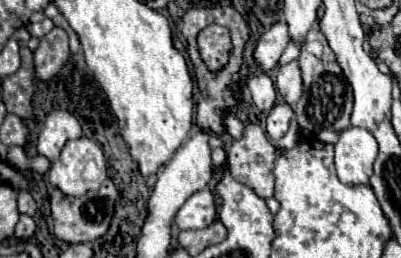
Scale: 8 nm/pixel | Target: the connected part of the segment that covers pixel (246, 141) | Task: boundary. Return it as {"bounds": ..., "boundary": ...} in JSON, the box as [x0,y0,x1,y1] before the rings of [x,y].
{"bounds":[228,121,276,199],"boundary":[[[248,121],[244,125],[244,133],[240,139],[236,139],[230,149],[228,149],[228,165],[230,171],[234,175],[236,181],[252,187],[260,197],[268,199],[274,195],[274,173],[272,173],[272,165],[276,161],[276,147],[270,143],[268,135],[264,133],[264,129],[252,121]]]}

